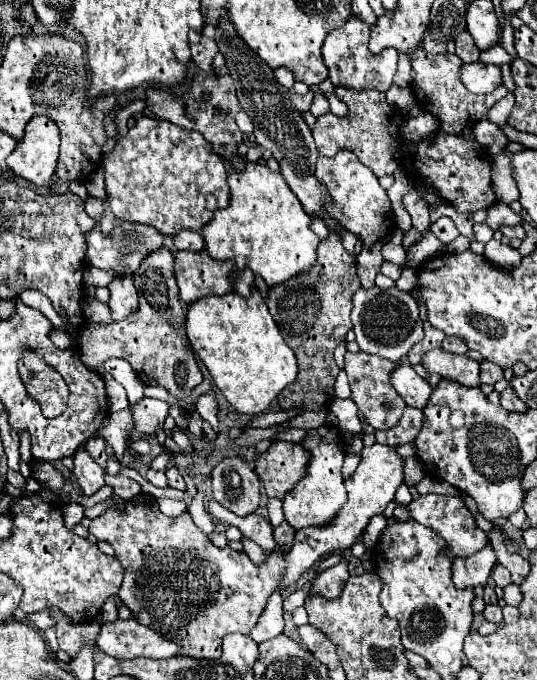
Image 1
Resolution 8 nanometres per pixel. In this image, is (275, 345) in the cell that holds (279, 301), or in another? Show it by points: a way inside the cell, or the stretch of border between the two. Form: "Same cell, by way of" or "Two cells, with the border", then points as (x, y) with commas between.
Two cells, with the border (265, 299), (270, 315), (274, 318), (281, 336), (288, 344), (288, 347), (295, 353), (297, 359), (298, 374), (296, 380), (290, 383), (277, 398)

